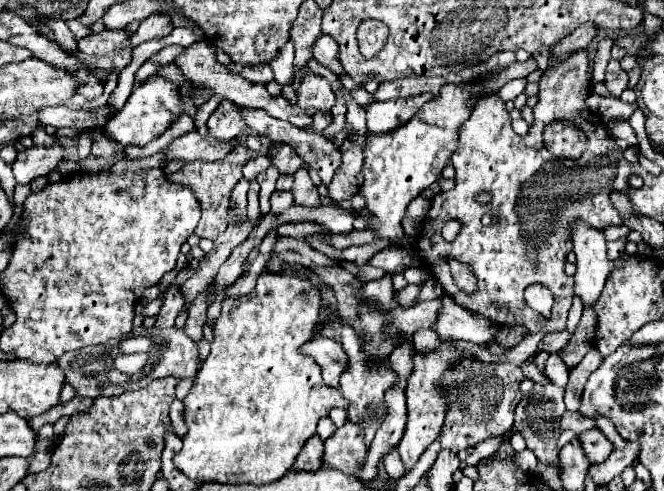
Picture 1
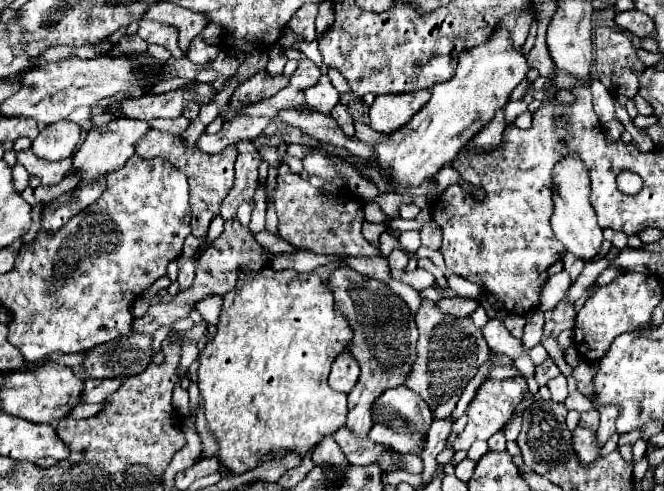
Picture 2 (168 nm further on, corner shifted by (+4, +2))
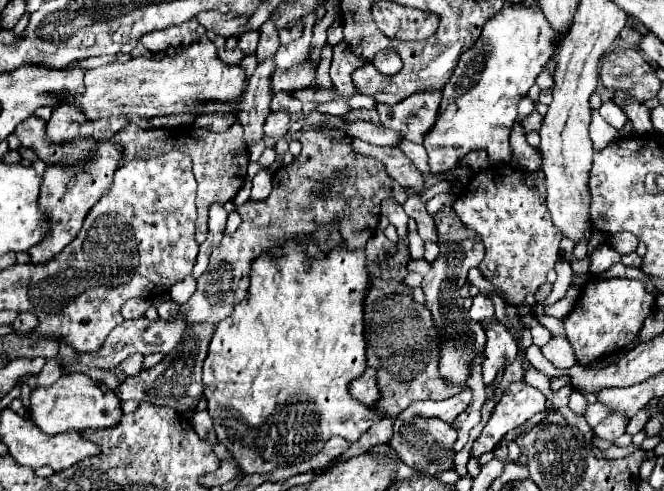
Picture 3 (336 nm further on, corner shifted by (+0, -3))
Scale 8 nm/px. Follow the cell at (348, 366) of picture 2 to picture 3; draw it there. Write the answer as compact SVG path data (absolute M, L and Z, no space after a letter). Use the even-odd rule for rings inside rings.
M368 367L366 373L364 373L360 379L356 379L356 381L350 383L350 395L352 395L356 401L364 403L364 405L374 405L374 403L378 403L380 391L378 391L378 385L376 385L376 375L374 375L372 367Z

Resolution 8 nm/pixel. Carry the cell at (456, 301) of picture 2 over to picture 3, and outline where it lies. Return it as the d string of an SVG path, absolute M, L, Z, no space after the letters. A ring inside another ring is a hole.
M478 295L472 299L472 309L470 309L470 319L482 321L486 317L494 315L494 301L486 295Z

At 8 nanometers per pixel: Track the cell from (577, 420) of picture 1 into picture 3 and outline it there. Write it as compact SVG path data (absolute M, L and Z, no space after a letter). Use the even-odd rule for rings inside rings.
M614 413L614 415L606 417L600 425L596 425L594 431L596 431L596 435L598 435L600 439L614 441L614 439L618 439L620 435L626 433L626 425L628 425L626 415L618 415L618 413Z

